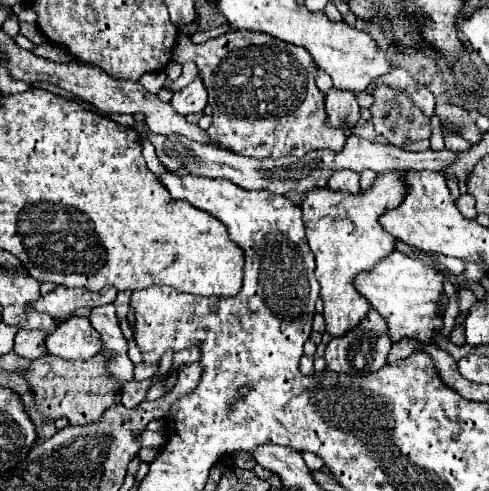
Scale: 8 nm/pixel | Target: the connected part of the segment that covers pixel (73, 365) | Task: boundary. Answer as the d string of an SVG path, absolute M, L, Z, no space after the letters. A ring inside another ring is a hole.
M46 354L46 356L36 358L32 362L32 368L26 370L24 376L34 392L34 400L36 400L40 414L54 418L54 420L60 416L66 416L70 420L70 424L96 422L104 414L104 410L108 410L116 402L116 382L112 382L112 378L108 378L108 366L104 366L102 354L96 354L90 360L62 360L52 354Z

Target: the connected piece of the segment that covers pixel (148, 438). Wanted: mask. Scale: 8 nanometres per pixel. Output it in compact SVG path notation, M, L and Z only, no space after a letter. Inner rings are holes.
M142 432L138 436L142 446L162 446L166 442L166 436L162 432Z

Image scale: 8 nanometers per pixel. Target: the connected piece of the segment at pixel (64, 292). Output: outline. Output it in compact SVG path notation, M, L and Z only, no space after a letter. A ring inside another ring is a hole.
M56 286L46 296L40 296L36 302L32 302L34 310L48 312L52 318L64 318L76 308L96 308L102 304L110 304L116 300L118 290L100 290L92 292L88 288L66 288L66 286Z

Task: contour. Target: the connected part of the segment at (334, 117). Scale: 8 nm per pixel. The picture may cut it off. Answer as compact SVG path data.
M330 88L326 94L326 112L328 112L328 124L344 128L344 120L352 126L356 126L360 118L360 108L354 98L354 94L348 94L348 90L336 90Z

